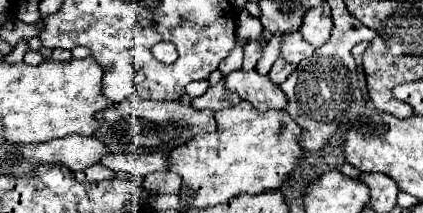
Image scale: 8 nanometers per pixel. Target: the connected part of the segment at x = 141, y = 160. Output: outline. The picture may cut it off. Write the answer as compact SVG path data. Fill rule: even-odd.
M160 152L152 154L106 154L106 158L100 160L102 166L114 170L114 172L128 172L136 178L144 178L150 172L164 170L166 168L166 158Z

